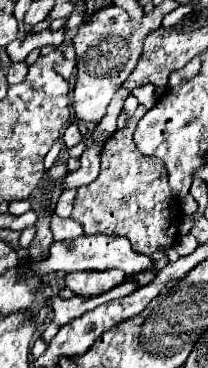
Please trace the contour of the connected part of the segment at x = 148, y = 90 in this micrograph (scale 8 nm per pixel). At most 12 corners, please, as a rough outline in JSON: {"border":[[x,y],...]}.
{"border":[[140,85],[132,89],[132,95],[146,107],[152,107],[154,85]]}

